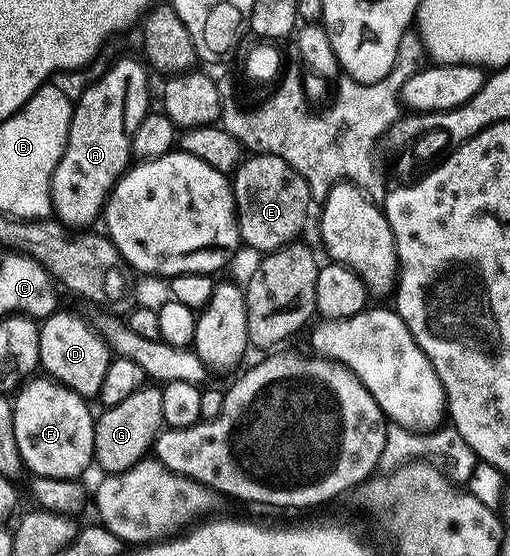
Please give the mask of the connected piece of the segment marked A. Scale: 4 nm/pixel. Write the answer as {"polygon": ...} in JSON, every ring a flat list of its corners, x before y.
{"polygon":[[126,57,115,60,110,70,98,81,92,83,84,91,84,95,73,102,74,114,71,116,71,129,67,135,67,146,60,161,56,163,55,173,51,177,50,197,53,205,53,216,61,221,63,225,74,231,82,231,94,220,103,216,106,199,114,190,114,184,119,181,122,174,132,164,130,151,130,136,140,127,146,114,151,112,150,105,150,81,146,78,147,66,141,60,133,61]]}

